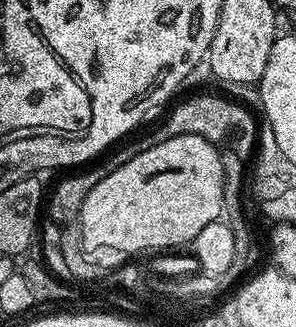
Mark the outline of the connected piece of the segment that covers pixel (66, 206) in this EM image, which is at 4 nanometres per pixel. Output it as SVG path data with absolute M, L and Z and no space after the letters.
M192 96L189 100L182 101L181 104L173 103L172 113L153 132L148 132L145 136L137 135L132 138L137 138L137 140L129 139L121 143L119 147L109 151L103 157L104 164L96 162L85 167L88 168L85 172L76 170L65 175L68 176L65 180L57 179L50 192L50 204L52 200L52 220L60 227L60 240L66 242L72 236L76 236L76 231L80 229L80 221L78 220L75 224L72 224L72 221L78 218L84 199L88 197L90 190L94 190L94 186L98 186L98 182L102 182L102 178L118 170L122 162L130 162L134 154L142 154L142 150L150 150L150 146L158 146L158 142L166 142L166 138L178 138L178 134L198 134L198 138L206 138L217 146L223 145L225 149L234 151L243 158L251 157L257 151L258 125L256 126L256 120L243 108L243 103L225 96Z

